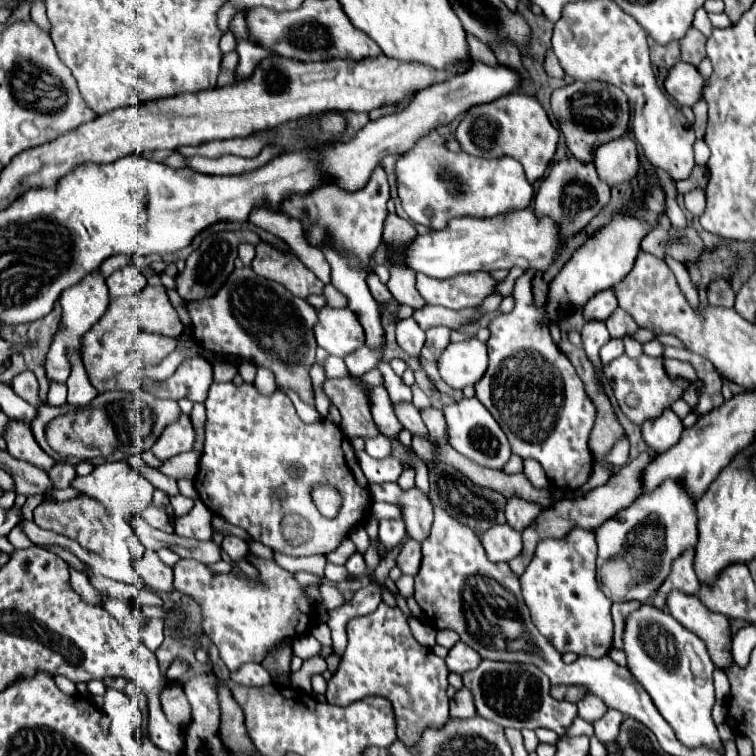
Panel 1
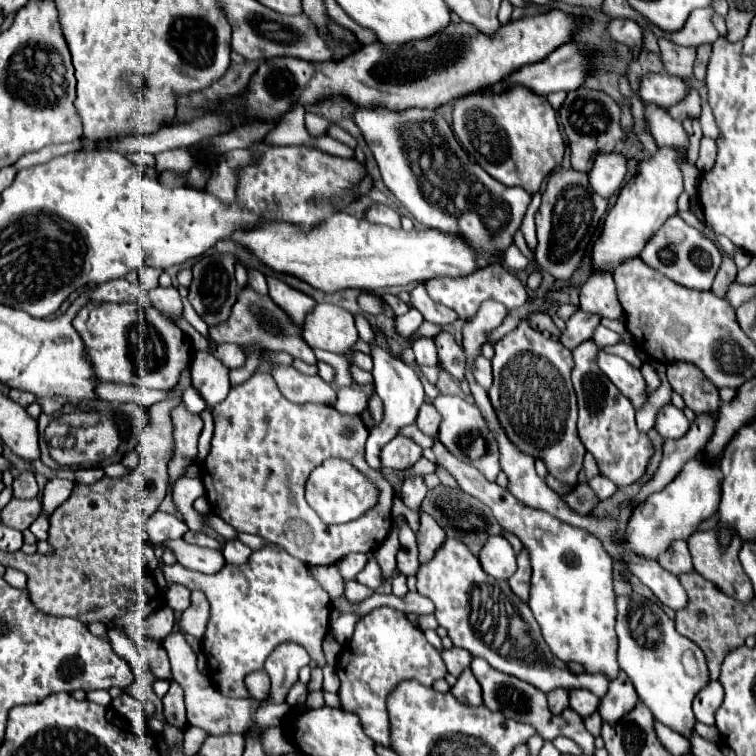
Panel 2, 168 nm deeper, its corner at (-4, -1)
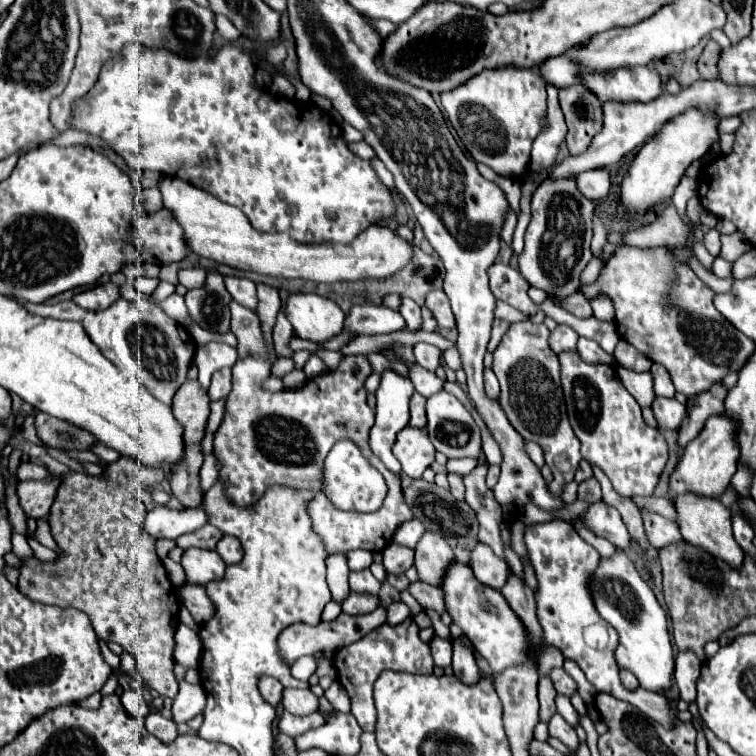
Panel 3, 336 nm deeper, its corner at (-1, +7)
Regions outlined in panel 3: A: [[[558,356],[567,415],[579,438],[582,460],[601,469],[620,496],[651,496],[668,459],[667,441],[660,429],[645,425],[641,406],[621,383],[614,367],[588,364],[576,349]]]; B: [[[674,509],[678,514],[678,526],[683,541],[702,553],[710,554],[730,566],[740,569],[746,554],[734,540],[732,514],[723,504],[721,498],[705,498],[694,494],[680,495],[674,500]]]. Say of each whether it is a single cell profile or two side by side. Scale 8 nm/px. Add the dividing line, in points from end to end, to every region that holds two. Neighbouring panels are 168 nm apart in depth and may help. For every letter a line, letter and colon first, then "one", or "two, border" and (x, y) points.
A: one
B: one

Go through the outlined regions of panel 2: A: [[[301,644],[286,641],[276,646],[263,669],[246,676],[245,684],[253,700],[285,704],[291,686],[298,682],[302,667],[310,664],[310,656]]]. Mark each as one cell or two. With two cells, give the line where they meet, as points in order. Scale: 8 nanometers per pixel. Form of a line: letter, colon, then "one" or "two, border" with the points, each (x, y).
A: two, border (262, 669), (270, 681), (267, 701)

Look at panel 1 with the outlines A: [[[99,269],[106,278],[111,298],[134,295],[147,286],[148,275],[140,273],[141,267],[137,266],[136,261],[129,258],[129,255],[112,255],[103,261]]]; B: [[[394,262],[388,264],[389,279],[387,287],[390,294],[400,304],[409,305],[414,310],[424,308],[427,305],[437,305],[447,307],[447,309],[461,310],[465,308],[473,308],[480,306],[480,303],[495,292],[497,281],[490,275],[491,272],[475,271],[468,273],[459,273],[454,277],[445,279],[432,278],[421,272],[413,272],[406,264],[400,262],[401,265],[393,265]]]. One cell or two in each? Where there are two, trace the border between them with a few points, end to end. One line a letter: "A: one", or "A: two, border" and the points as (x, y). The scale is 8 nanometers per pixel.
A: two, border (133, 260), (114, 270), (107, 278)
B: two, border (417, 272), (414, 276), (415, 289), (426, 303)

